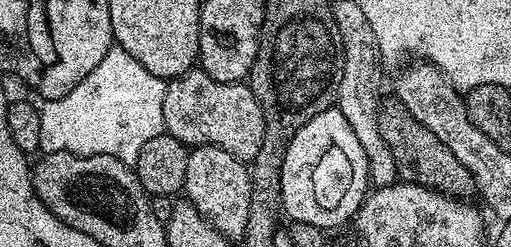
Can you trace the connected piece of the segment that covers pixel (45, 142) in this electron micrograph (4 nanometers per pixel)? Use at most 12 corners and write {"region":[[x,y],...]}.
{"region":[[118,45],[43,103],[40,150],[135,164],[165,79]]}

